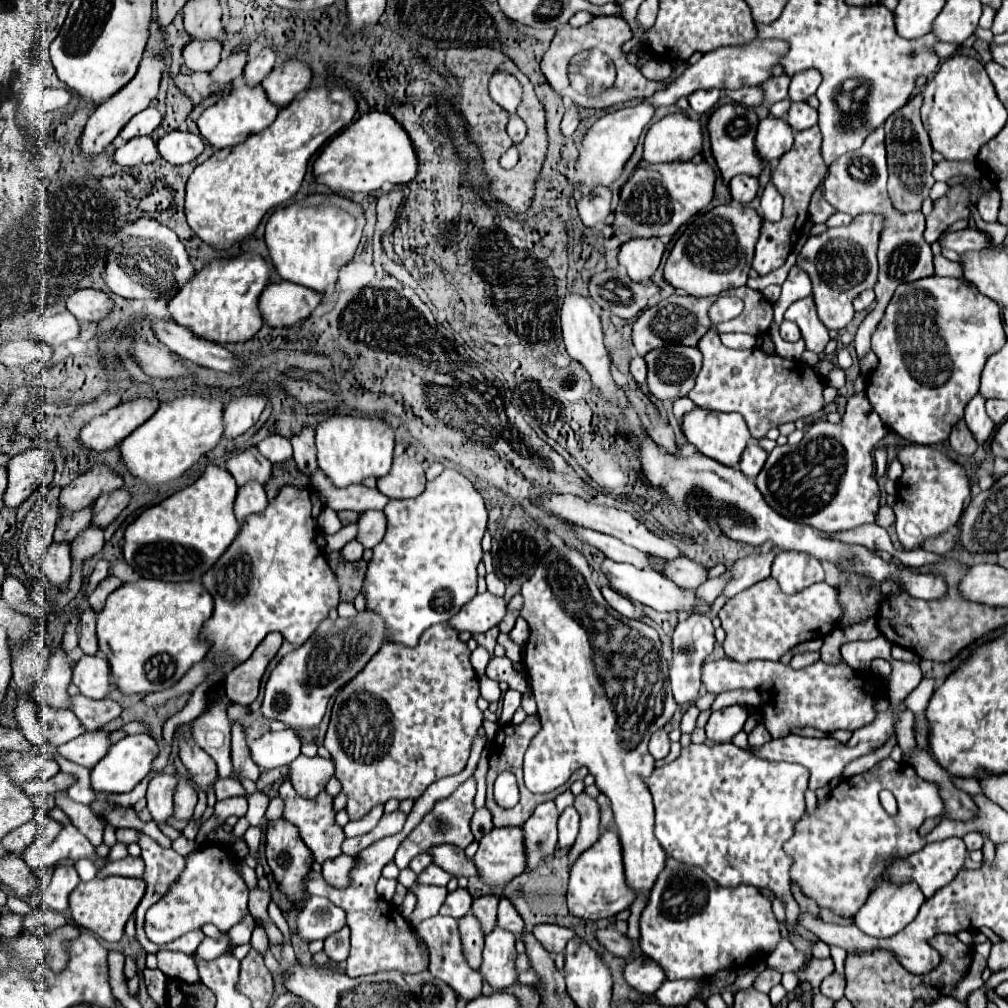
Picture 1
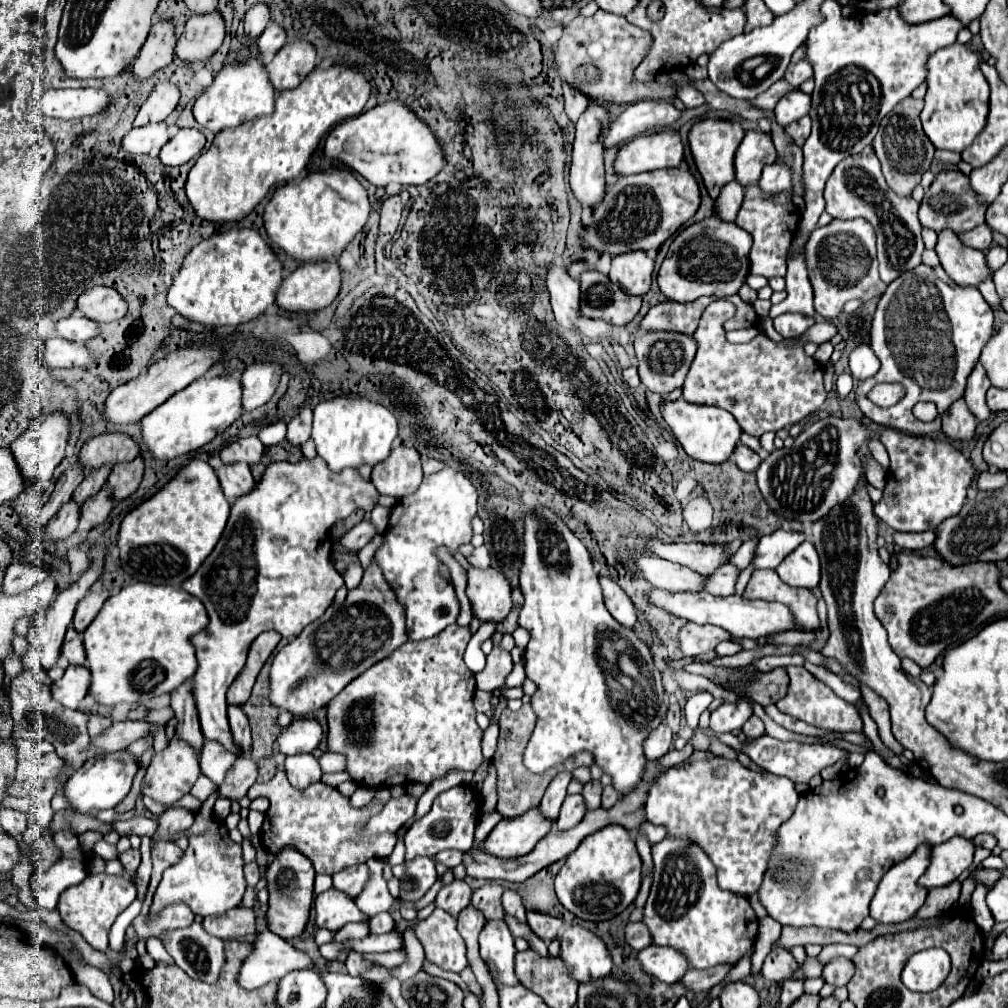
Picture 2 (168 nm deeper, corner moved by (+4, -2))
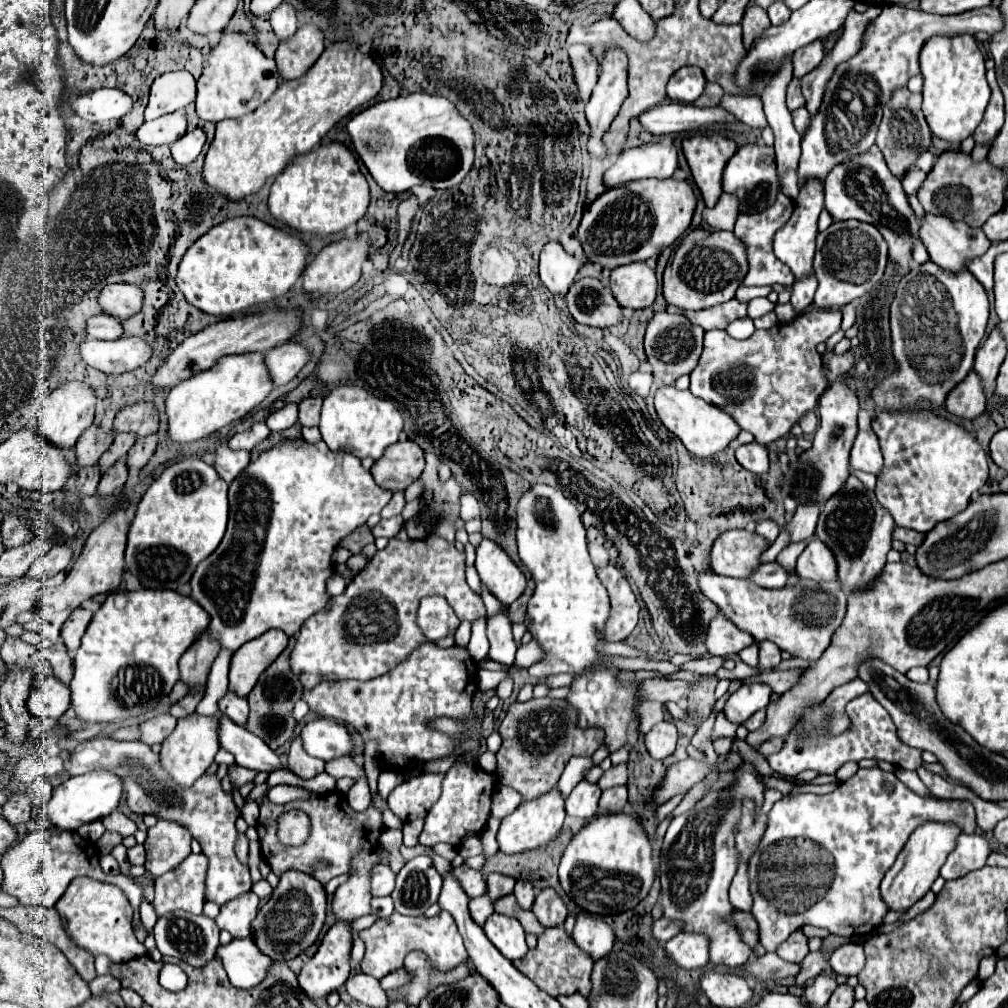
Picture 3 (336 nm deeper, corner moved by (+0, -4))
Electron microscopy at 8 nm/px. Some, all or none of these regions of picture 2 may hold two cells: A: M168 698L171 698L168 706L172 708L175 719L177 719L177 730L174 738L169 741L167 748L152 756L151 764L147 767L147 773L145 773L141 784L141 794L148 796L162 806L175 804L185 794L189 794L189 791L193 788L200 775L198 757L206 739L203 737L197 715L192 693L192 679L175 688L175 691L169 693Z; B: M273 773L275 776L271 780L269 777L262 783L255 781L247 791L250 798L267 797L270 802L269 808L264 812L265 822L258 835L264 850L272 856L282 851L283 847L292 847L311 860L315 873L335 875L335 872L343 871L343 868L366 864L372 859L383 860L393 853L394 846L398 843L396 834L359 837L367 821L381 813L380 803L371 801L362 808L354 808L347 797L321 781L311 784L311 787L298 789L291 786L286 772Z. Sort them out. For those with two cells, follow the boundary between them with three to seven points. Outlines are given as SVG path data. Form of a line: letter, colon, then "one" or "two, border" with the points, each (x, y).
A: two, border (173, 738), (184, 741), (198, 755)
B: one

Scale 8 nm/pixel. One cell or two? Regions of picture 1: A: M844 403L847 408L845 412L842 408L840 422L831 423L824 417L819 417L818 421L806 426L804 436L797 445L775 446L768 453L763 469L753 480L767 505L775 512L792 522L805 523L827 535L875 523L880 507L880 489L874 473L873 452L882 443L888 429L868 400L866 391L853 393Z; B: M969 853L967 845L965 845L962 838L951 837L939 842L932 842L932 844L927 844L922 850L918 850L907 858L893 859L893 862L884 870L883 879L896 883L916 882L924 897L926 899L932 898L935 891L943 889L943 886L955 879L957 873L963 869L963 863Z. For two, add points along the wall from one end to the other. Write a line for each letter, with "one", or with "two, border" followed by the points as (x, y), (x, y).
A: one
B: one

